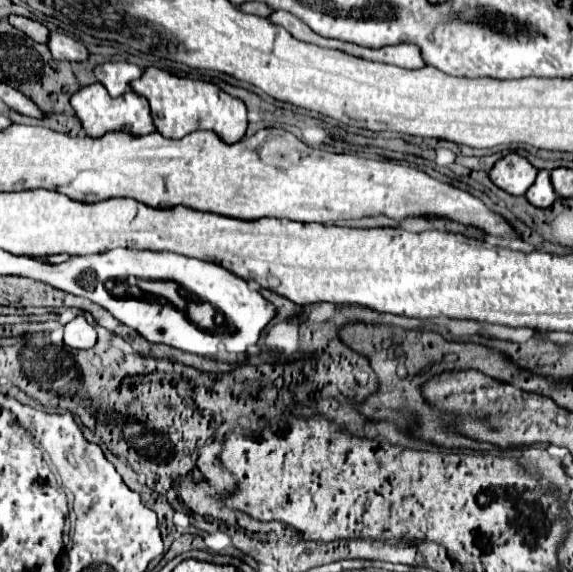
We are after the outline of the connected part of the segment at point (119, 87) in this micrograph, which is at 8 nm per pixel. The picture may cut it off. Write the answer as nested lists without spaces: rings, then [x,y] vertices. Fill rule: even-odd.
[[[119,61],[119,63],[105,63],[105,65],[97,65],[95,75],[97,79],[105,85],[105,89],[109,91],[111,97],[119,97],[123,93],[129,91],[129,83],[141,77],[141,69],[133,63],[127,61]]]

